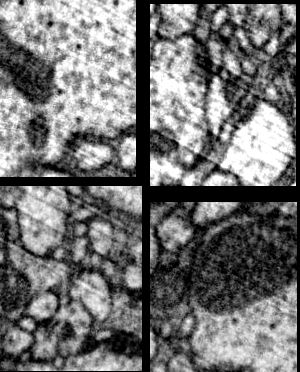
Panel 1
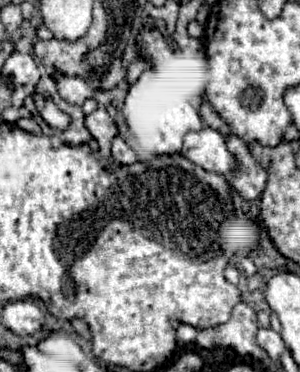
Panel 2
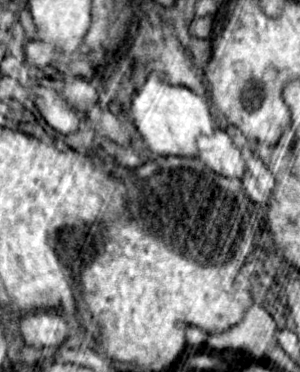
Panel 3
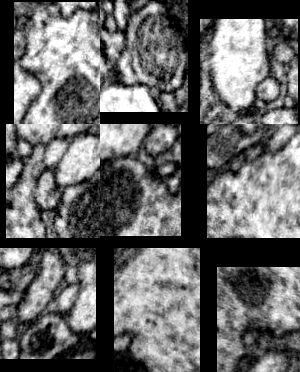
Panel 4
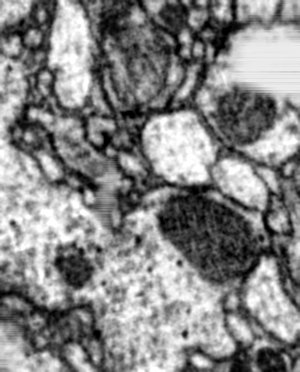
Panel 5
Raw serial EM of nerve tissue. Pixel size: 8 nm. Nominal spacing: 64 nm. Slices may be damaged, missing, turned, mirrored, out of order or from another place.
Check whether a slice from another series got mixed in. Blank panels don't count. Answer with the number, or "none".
none

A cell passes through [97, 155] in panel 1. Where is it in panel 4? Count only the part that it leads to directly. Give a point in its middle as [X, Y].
[266, 367]

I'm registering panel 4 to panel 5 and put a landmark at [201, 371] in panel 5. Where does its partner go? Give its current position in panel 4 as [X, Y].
[122, 353]

